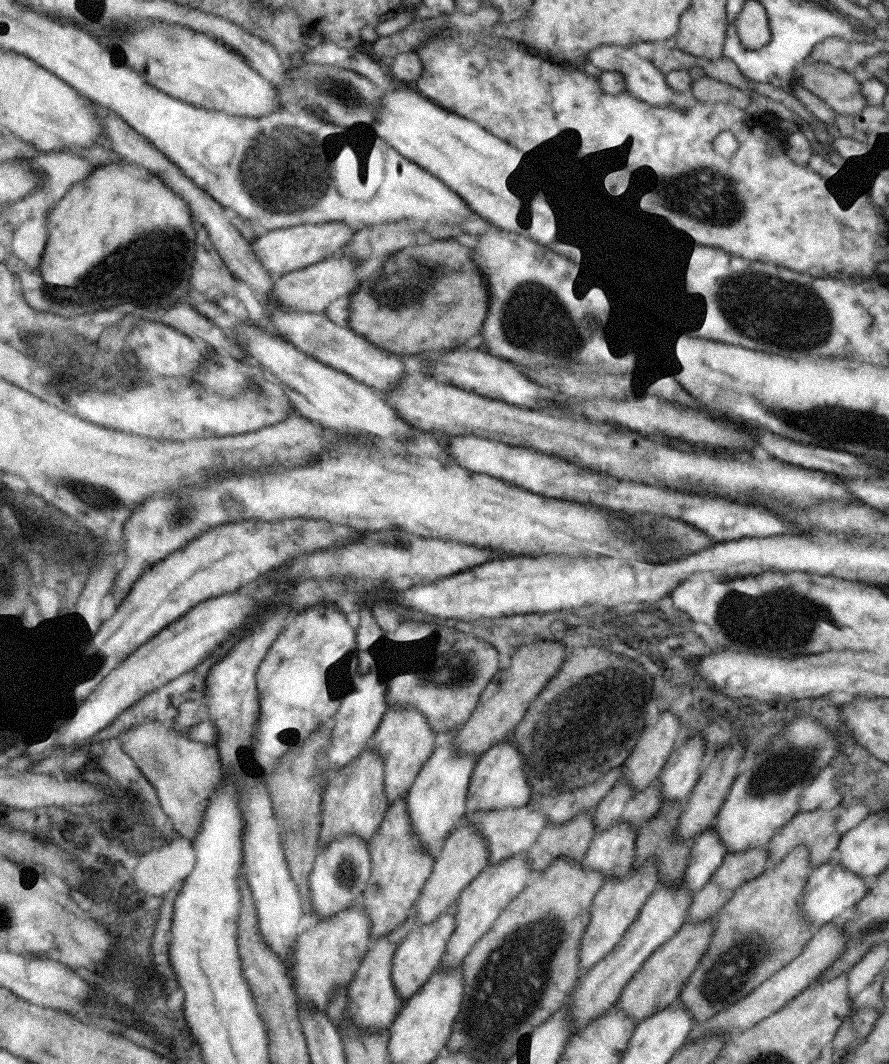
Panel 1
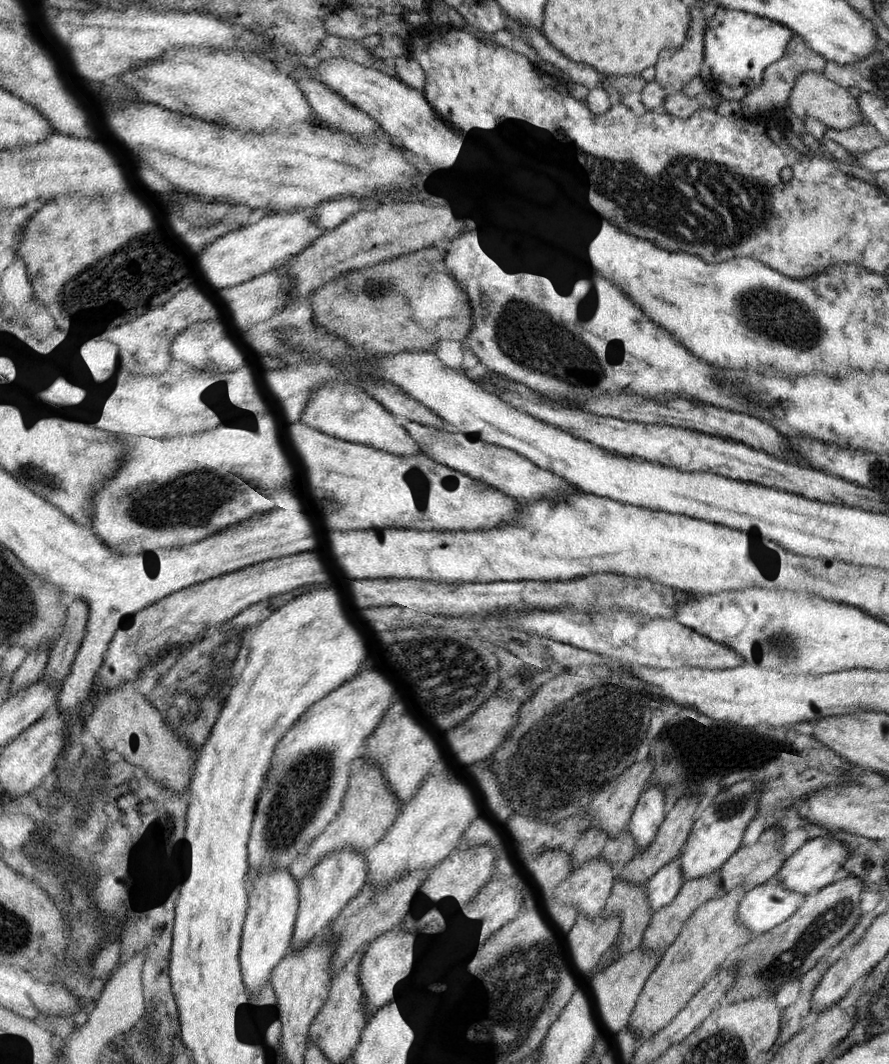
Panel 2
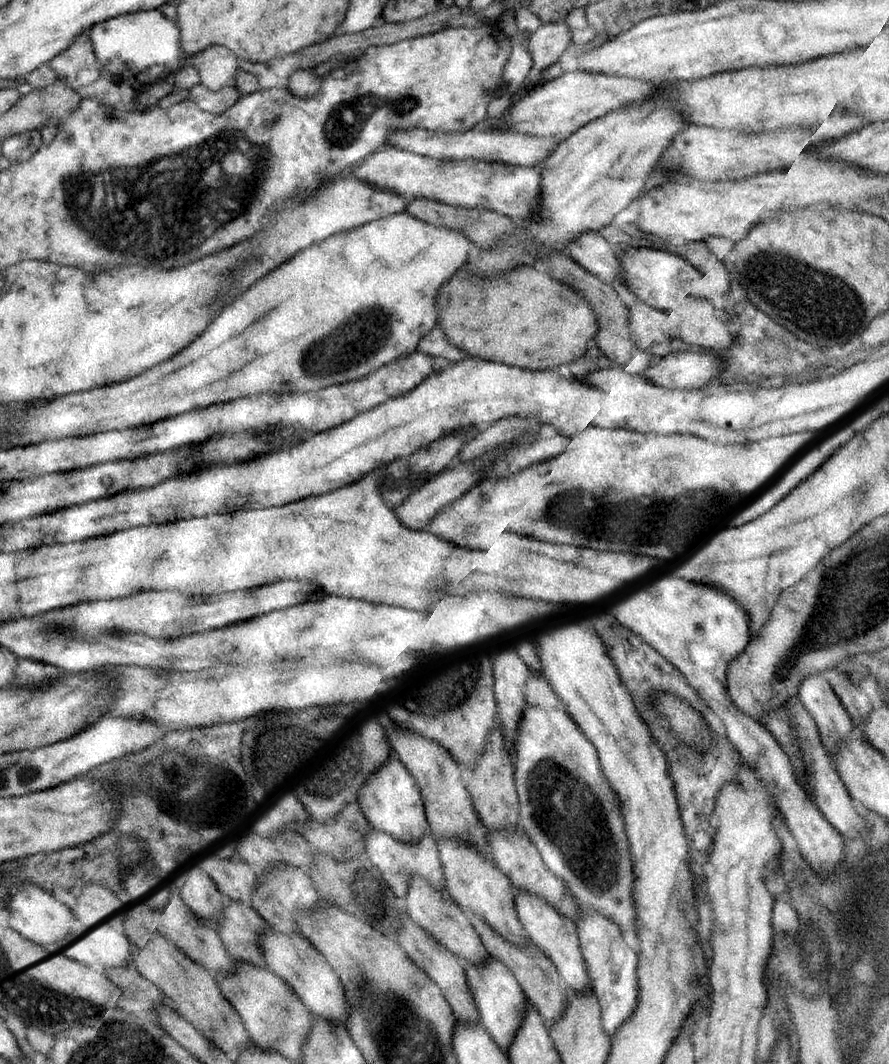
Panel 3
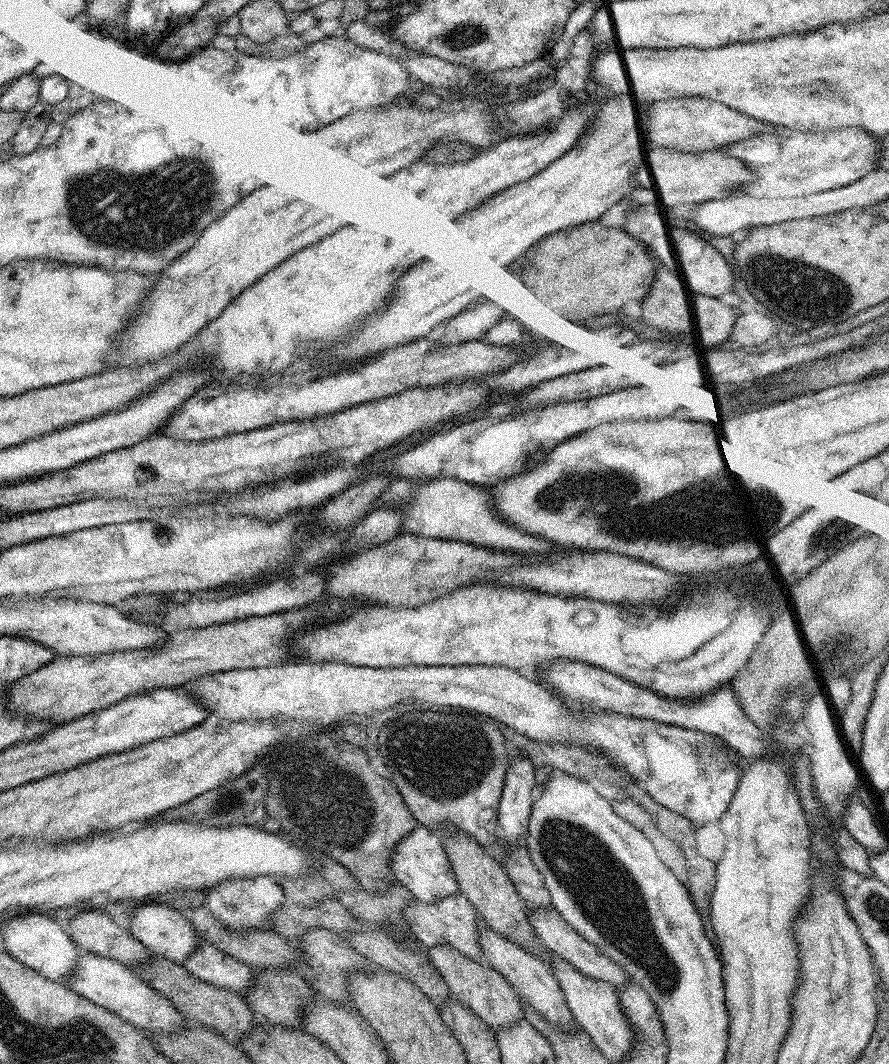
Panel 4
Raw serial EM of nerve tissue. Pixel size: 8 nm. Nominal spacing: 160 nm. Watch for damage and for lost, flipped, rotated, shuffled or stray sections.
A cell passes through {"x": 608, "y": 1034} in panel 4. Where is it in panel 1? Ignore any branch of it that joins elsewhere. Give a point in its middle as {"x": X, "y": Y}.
{"x": 340, "y": 873}

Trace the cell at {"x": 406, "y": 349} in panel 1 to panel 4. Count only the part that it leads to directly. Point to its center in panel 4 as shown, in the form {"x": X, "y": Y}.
{"x": 590, "y": 271}

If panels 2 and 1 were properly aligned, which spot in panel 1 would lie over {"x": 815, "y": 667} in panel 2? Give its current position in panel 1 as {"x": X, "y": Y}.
{"x": 799, "y": 637}

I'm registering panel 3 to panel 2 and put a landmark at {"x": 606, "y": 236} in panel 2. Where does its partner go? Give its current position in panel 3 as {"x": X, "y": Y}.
{"x": 285, "y": 223}

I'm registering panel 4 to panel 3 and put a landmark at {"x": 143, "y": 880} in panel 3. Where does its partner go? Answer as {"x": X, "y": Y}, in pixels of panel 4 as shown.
{"x": 126, "y": 878}

